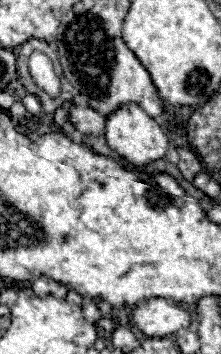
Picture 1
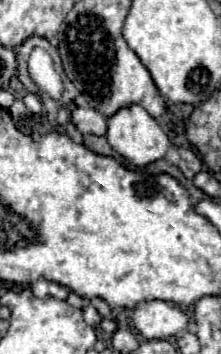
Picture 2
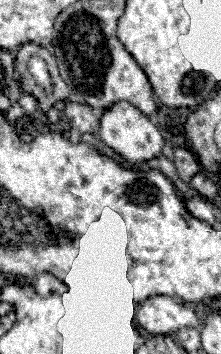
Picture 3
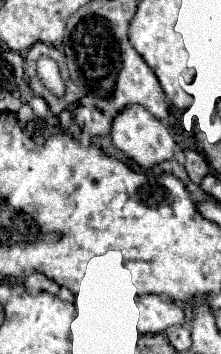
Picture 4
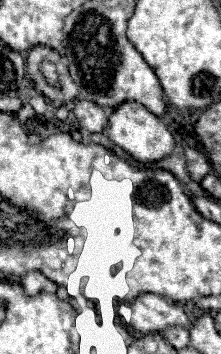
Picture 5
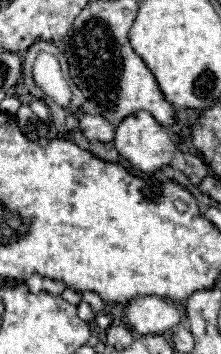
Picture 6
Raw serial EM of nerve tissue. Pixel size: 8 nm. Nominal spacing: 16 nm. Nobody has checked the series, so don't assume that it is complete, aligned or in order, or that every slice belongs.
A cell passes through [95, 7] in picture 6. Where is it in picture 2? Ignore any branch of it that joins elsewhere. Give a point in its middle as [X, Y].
[98, 62]

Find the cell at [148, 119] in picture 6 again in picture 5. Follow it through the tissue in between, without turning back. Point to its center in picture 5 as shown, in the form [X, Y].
[142, 135]

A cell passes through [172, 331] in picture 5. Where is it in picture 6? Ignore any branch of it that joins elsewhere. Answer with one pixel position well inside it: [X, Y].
[183, 341]

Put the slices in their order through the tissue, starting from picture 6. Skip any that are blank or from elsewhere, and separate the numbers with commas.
6, 2, 1, 4, 3, 5

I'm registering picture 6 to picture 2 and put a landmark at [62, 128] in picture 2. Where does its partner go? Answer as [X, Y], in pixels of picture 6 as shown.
[68, 133]

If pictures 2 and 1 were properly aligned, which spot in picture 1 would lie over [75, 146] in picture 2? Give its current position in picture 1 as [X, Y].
[74, 148]

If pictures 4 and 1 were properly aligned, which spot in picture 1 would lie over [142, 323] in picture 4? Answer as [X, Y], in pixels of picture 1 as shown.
[149, 326]

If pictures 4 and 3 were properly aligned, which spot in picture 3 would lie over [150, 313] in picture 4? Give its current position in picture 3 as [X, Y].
[161, 314]

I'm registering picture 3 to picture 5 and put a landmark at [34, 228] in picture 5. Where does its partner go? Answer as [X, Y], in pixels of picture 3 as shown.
[45, 229]

